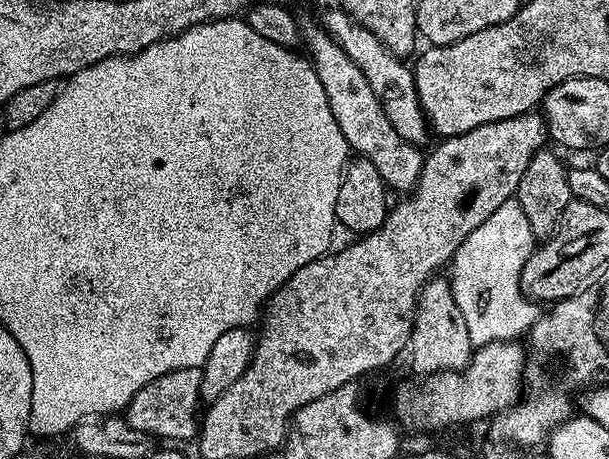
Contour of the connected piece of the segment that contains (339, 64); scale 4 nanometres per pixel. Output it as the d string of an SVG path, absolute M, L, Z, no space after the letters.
M319 24L307 25L302 29L302 41L308 50L307 56L312 62L314 71L322 83L322 91L326 91L326 103L330 103L330 111L334 111L334 119L338 119L338 127L342 127L342 135L346 139L349 150L363 160L374 163L378 167L378 175L382 175L384 184L389 190L407 195L416 188L420 172L424 166L425 154L417 146L411 145L394 126L386 119L386 111L382 111L382 103L378 103L373 89L362 75L362 67L338 47L336 40Z

